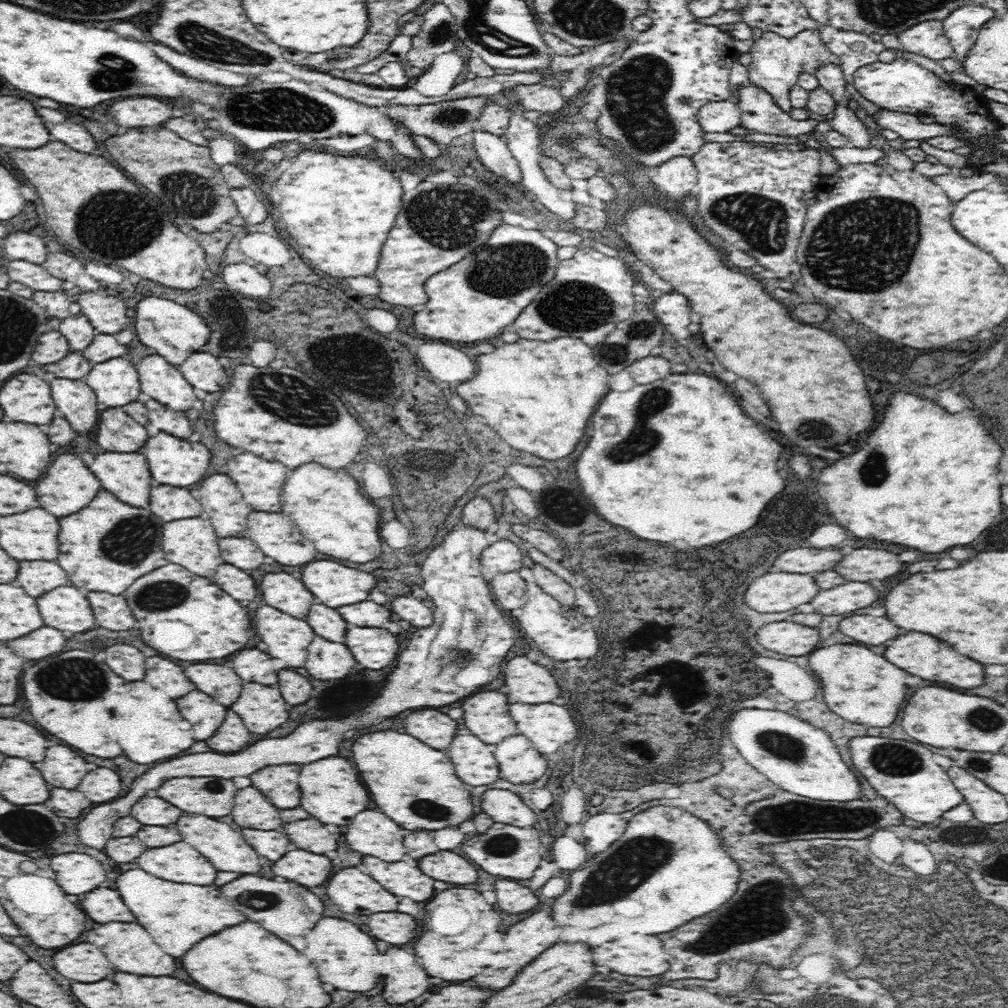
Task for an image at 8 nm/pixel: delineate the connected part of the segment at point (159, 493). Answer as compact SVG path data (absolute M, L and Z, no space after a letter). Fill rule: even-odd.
M168 484L152 486L148 510L158 518L162 518L164 522L186 520L186 518L196 518L204 514L200 500L192 496L190 488L176 488Z

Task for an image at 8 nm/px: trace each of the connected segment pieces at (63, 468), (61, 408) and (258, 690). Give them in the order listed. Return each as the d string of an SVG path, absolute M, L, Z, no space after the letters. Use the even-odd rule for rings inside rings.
M62 454L62 456L58 456L50 464L50 468L46 470L46 474L40 478L40 482L36 484L36 494L38 494L38 500L40 500L40 508L52 512L58 518L68 516L68 514L76 514L78 510L82 510L84 506L88 506L96 498L96 494L100 490L102 490L100 480L74 454Z
M54 378L50 384L52 400L58 406L58 414L64 416L78 434L86 436L94 432L94 426L100 420L96 392L84 380Z
M244 684L242 696L230 708L242 718L248 732L266 734L288 720L286 702L278 690L262 684Z

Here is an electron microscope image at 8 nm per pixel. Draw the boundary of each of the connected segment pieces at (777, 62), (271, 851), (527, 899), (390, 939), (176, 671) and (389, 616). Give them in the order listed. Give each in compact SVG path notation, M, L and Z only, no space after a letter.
M802 30L798 32L794 38L782 38L776 32L764 32L752 46L750 54L754 58L754 62L748 66L748 76L750 76L750 84L756 84L760 88L764 88L774 100L776 104L790 114L792 110L792 100L790 100L790 88L798 84L798 76L800 74L812 74L818 70L820 64L836 64L840 66L838 54L834 54L828 48L828 40L820 40L826 38L824 34L820 34L818 30Z
M242 828L240 834L244 836L246 844L250 844L260 856L264 856L264 860L280 860L280 856L284 856L288 848L292 850L292 844L288 842L288 838L278 832Z
M502 878L496 882L494 888L496 888L498 906L508 914L520 914L520 912L526 912L538 904L538 896L534 894L534 890L522 886L518 880Z
M378 912L368 918L370 934L388 944L406 944L416 934L416 922L410 914Z
M146 658L146 678L144 682L148 682L154 688L164 690L170 698L180 698L192 690L196 690L196 686L184 676L182 668L176 666L174 662L166 660L166 658Z
M364 600L360 604L344 606L338 608L340 616L350 624L350 626L368 626L368 628L382 628L384 622L394 620L394 614L390 612L388 604L380 606L370 600Z

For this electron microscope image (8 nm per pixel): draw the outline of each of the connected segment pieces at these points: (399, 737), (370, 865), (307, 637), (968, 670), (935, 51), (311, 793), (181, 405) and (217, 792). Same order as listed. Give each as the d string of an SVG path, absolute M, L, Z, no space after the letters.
M384 730L360 736L352 746L352 754L360 778L378 808L408 832L438 832L474 820L472 786L456 776L456 768L446 752L438 752L408 734Z
M364 856L362 864L358 864L358 870L372 876L394 896L410 898L414 902L424 902L434 896L436 880L428 874L422 874L420 868L408 866L406 860L396 864L386 864L384 860L378 860L374 856Z
M268 604L256 610L254 628L260 640L266 642L268 654L288 670L306 666L308 648L318 636L306 620L298 620Z
M908 632L904 636L898 636L894 638L892 642L888 642L890 646L886 648L886 652L882 654L888 662L896 664L898 668L906 670L908 674L914 674L914 676L920 676L924 680L930 680L930 682L938 682L938 684L948 684L948 686L954 686L954 690L970 690L970 688L976 688L976 686L982 686L984 684L984 666L958 654L954 648L946 646L944 642L936 640L934 636L928 636L928 634L922 634L922 632Z
M924 20L904 32L898 34L902 50L912 52L912 54L920 54L926 56L930 60L946 60L946 58L954 58L954 48L950 46L948 36L944 34L944 24L938 20Z
M328 756L314 764L304 764L300 770L298 784L302 790L302 808L308 814L316 816L322 824L344 826L352 816L360 814L370 804L370 796L366 788L360 784L356 768L340 756Z
M160 354L142 358L136 364L140 374L142 392L152 400L176 412L186 412L198 400L194 396L194 386L182 376L182 372L170 366Z
M180 776L162 784L156 794L158 798L164 798L180 808L184 814L204 814L212 820L218 820L220 816L232 814L236 806L234 796L238 794L238 790L232 780Z

